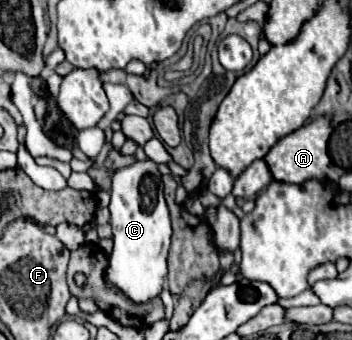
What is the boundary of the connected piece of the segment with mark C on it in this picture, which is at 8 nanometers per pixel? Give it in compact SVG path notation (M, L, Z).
M136 161L130 167L118 169L112 177L110 225L114 249L108 257L104 279L120 289L134 303L146 303L158 297L166 283L166 257L170 247L170 213L162 193L160 171L154 161Z

